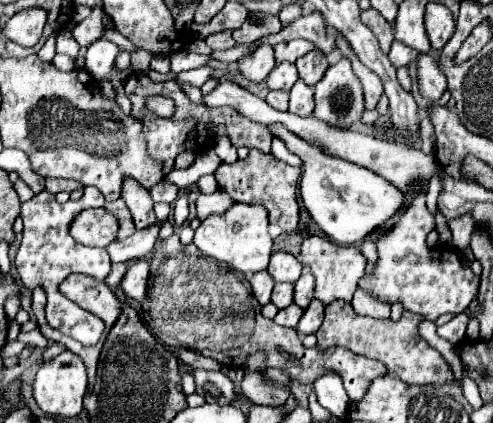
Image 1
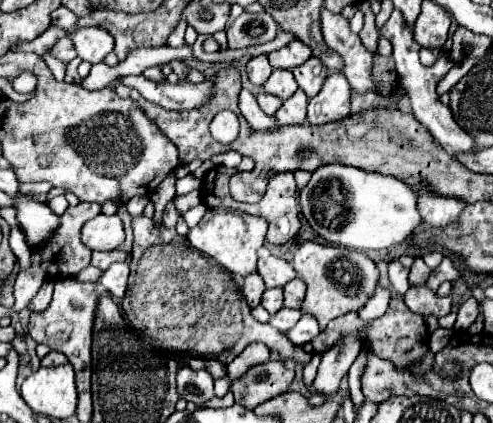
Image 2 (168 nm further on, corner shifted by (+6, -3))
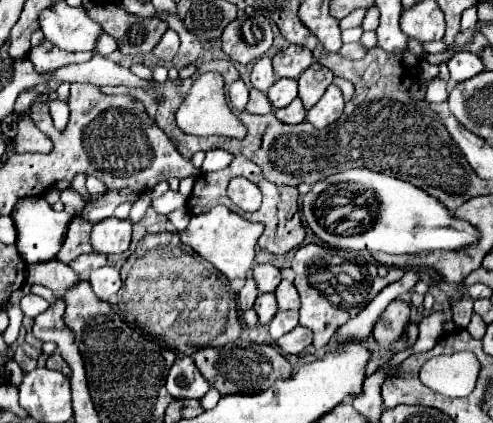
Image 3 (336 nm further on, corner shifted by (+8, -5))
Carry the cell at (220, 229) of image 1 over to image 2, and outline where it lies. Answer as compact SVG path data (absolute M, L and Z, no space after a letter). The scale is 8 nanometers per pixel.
M208 209L202 221L188 231L186 239L190 245L204 255L216 259L222 267L226 267L234 275L250 275L256 271L256 251L264 245L266 241L266 229L268 223L262 217L252 217L240 211L224 211L224 209Z

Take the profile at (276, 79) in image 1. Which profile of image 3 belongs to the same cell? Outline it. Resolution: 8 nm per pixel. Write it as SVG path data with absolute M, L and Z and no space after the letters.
M278 79L270 89L268 89L268 99L272 103L274 109L286 107L292 99L296 99L298 95L298 85L296 79Z

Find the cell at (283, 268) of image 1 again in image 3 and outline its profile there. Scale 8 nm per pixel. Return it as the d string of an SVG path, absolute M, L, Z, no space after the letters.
M266 263L266 265L254 265L252 277L254 277L254 281L256 281L256 285L258 285L258 289L260 289L262 293L272 293L272 291L276 291L276 287L278 287L280 281L282 281L280 269L274 267L274 265L270 265L270 263Z

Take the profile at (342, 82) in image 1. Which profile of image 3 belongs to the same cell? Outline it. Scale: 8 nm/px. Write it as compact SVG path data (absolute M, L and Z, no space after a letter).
M330 85L322 99L307 112L306 120L310 121L316 129L324 129L330 123L334 123L344 109L344 97L338 85Z

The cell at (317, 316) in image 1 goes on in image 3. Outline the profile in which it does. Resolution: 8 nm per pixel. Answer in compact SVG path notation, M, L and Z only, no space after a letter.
M298 325L298 327L294 327L290 333L286 333L284 337L280 337L276 343L280 345L280 349L282 349L286 355L290 355L290 353L298 355L298 353L302 353L308 345L312 345L312 331L310 331L310 329L304 329L302 325Z

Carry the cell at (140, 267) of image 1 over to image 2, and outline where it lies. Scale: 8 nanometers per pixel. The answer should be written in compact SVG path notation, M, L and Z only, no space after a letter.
M112 263L100 279L100 285L116 299L122 299L122 295L126 293L126 285L128 285L128 275L130 275L130 267L128 263Z

